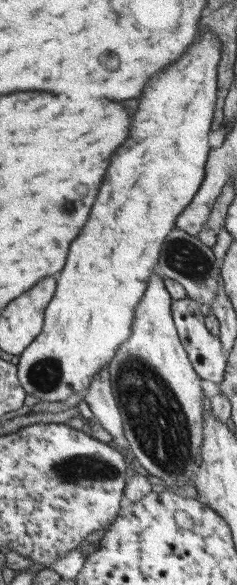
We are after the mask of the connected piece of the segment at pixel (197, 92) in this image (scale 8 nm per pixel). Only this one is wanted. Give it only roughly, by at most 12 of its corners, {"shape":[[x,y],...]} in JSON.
{"shape":[[221,43],[149,82],[93,222],[19,355],[85,395],[203,183]]}

